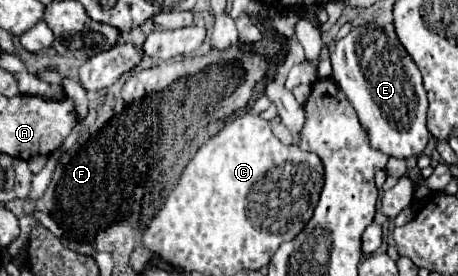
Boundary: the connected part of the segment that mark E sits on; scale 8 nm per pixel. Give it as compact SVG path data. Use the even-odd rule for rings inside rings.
M368 24L364 30L354 28L346 38L336 42L332 50L332 70L336 84L356 108L374 148L394 158L422 154L430 138L426 128L428 98L422 86L422 74L400 44L392 26L390 36L376 24Z

